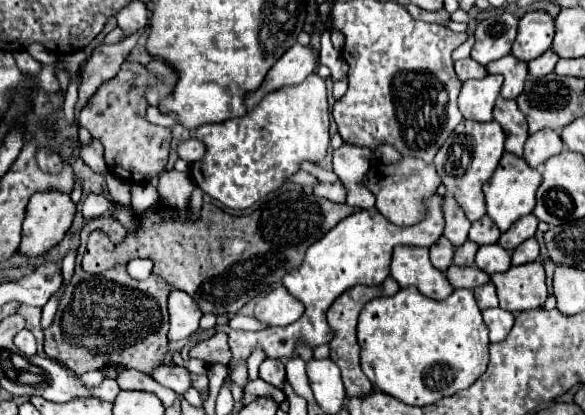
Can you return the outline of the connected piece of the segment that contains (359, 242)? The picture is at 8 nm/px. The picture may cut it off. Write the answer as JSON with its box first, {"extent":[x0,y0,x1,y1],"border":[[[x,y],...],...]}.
{"extent":[215,195,445,363],"border":[[[435,195],[425,201],[427,211],[423,221],[409,227],[397,227],[391,225],[375,207],[363,209],[353,213],[351,217],[345,217],[339,221],[327,235],[323,235],[319,241],[315,241],[303,259],[303,265],[299,269],[293,269],[283,277],[283,285],[287,291],[303,301],[305,313],[295,323],[283,327],[283,329],[265,329],[259,333],[253,331],[235,331],[227,323],[215,325],[215,331],[225,331],[229,337],[229,347],[233,353],[233,363],[239,359],[247,359],[251,355],[251,349],[255,345],[261,345],[267,353],[267,357],[295,357],[295,337],[305,337],[305,341],[311,347],[319,347],[323,343],[329,343],[333,339],[333,331],[325,319],[325,313],[329,305],[349,287],[353,285],[379,285],[389,275],[389,263],[391,263],[391,251],[395,245],[419,245],[419,247],[431,247],[441,235],[443,235],[443,201],[445,197]]]}

